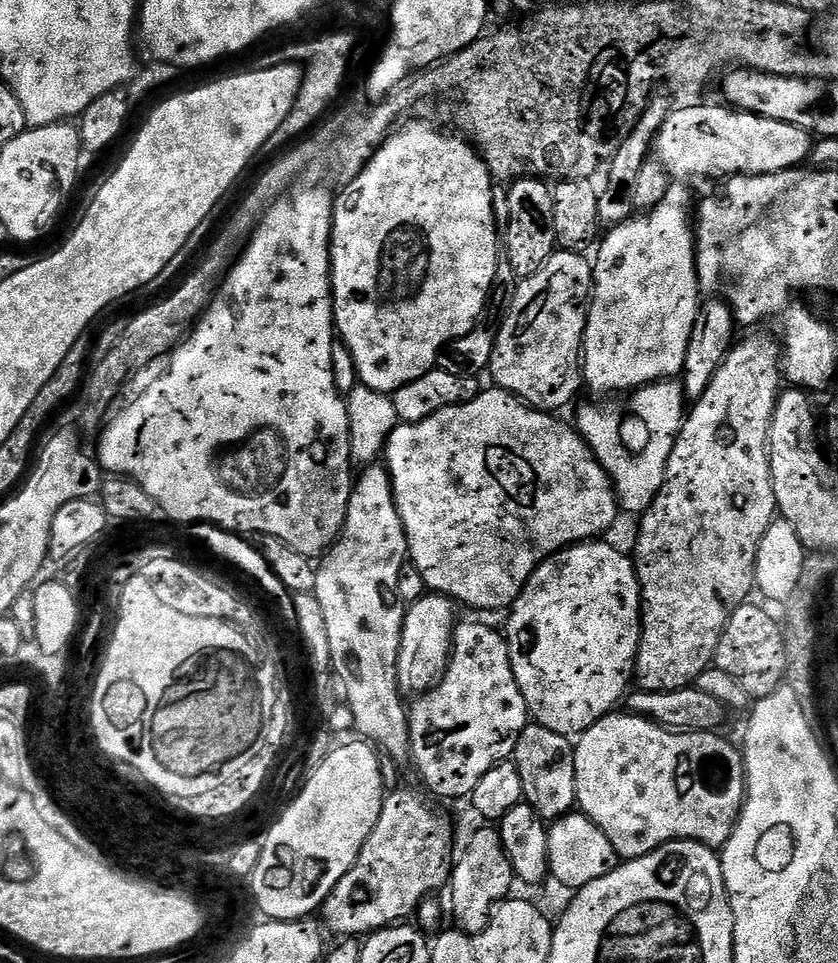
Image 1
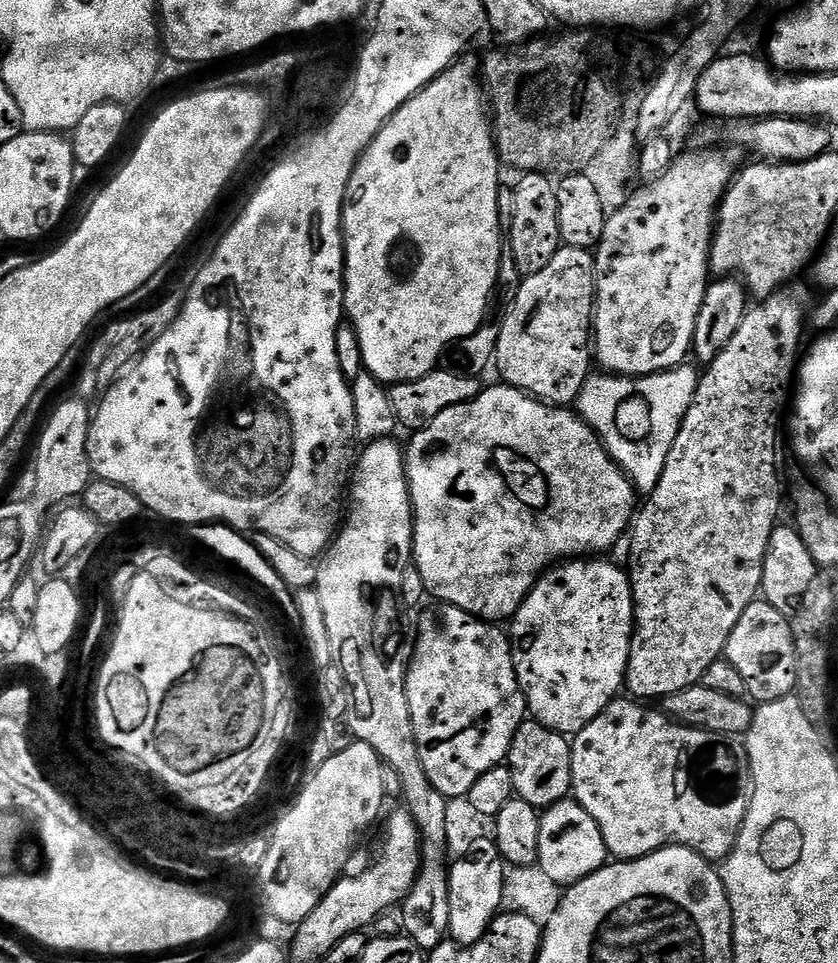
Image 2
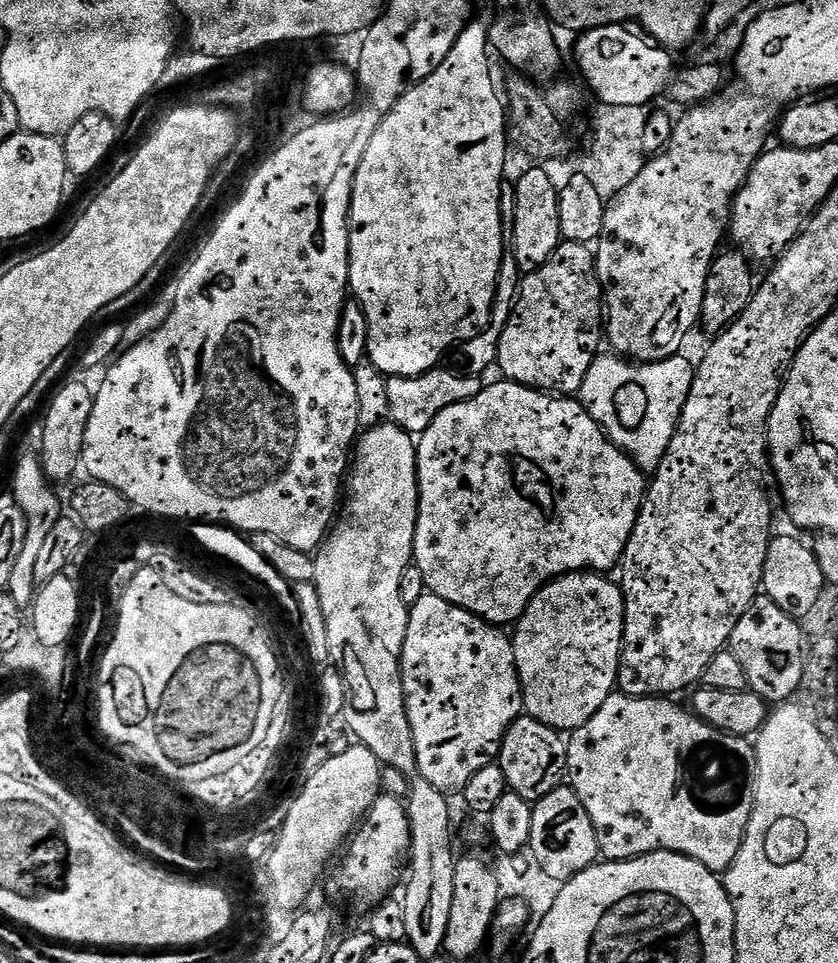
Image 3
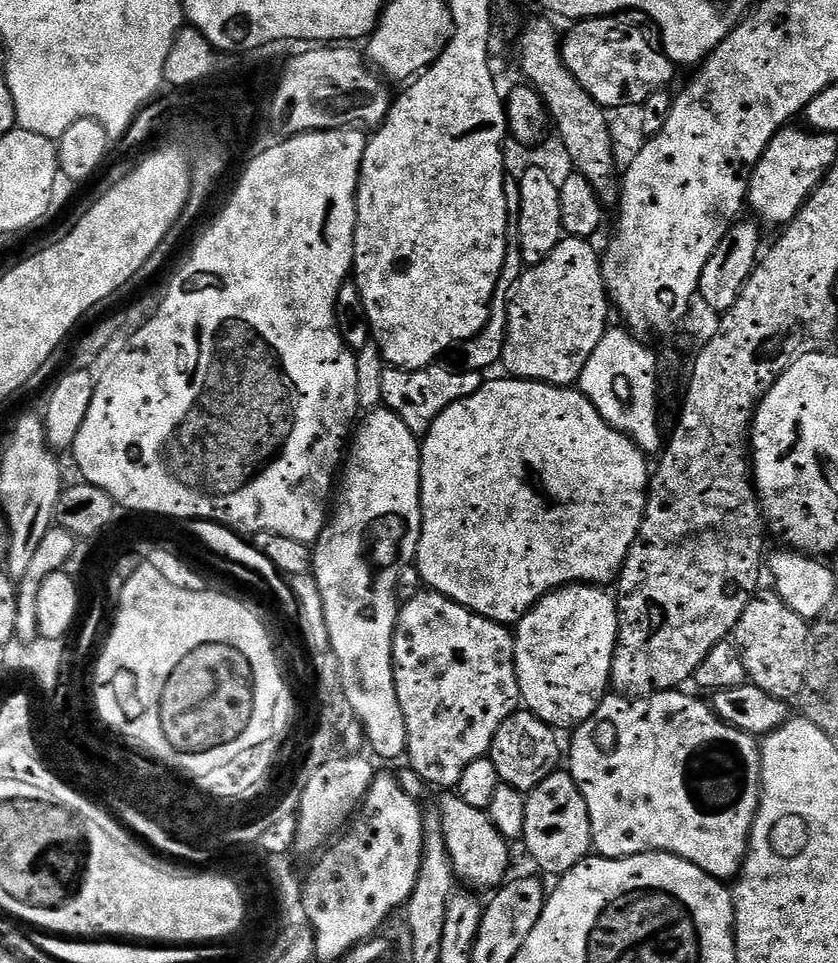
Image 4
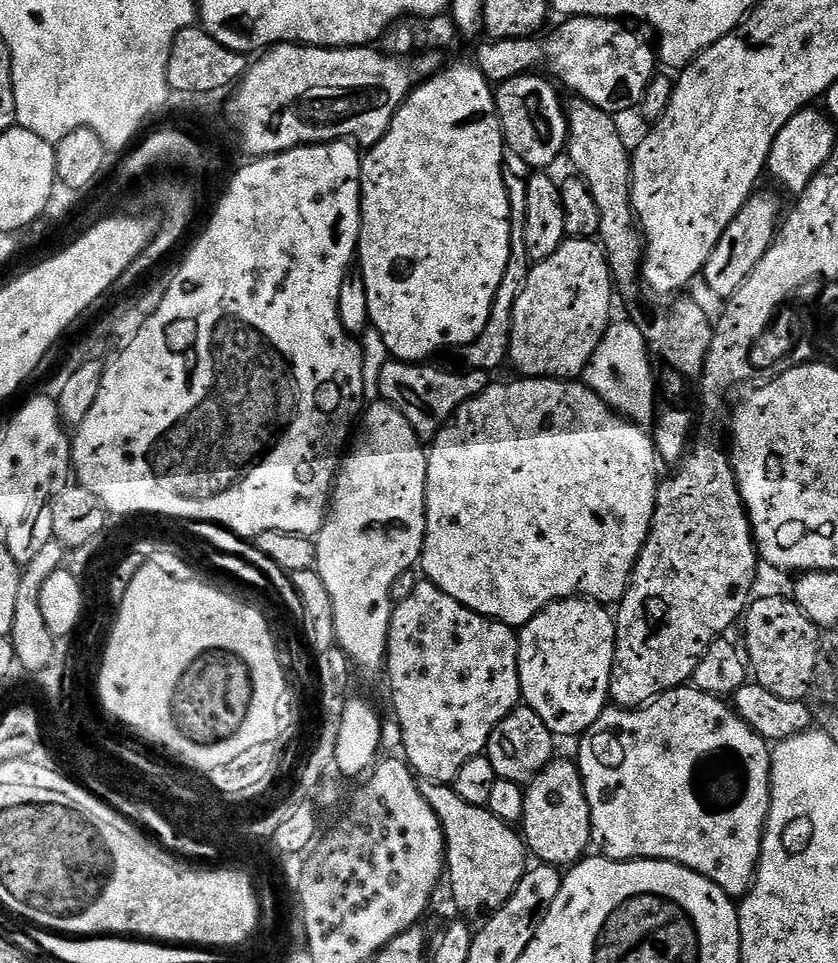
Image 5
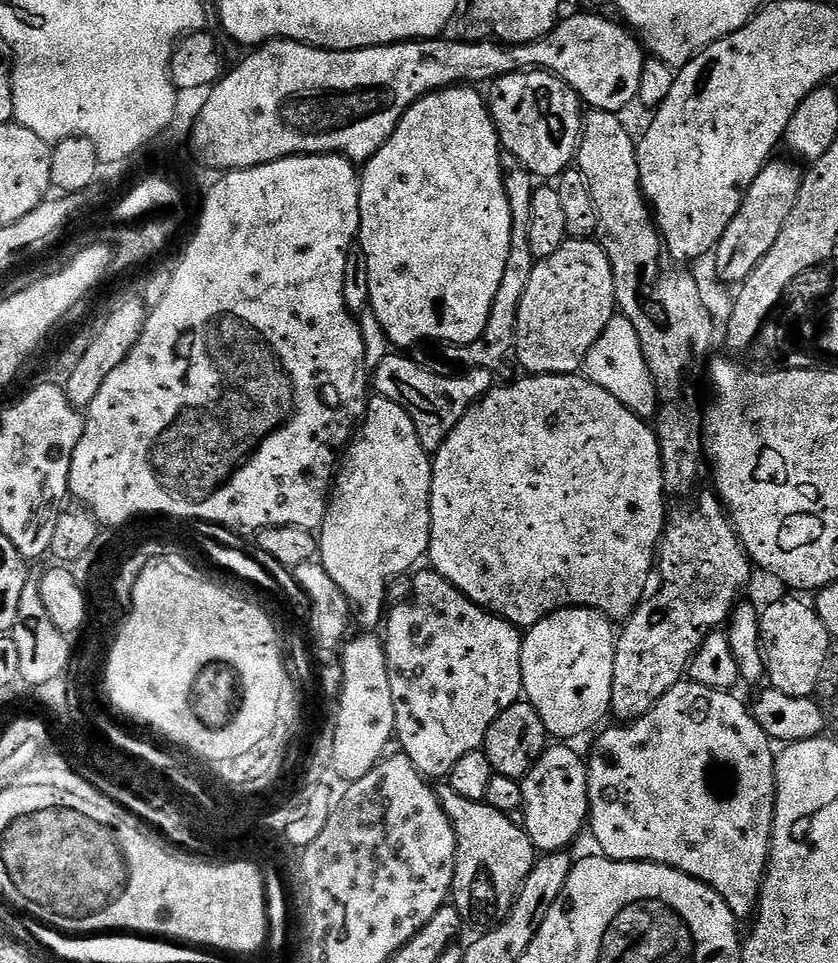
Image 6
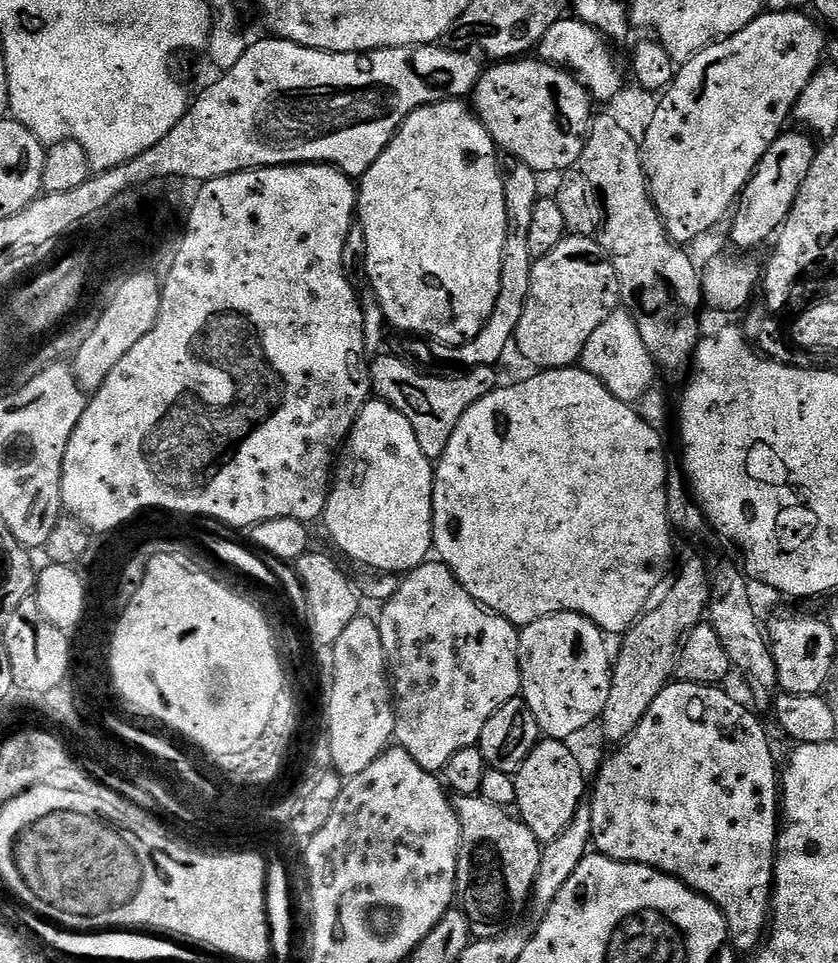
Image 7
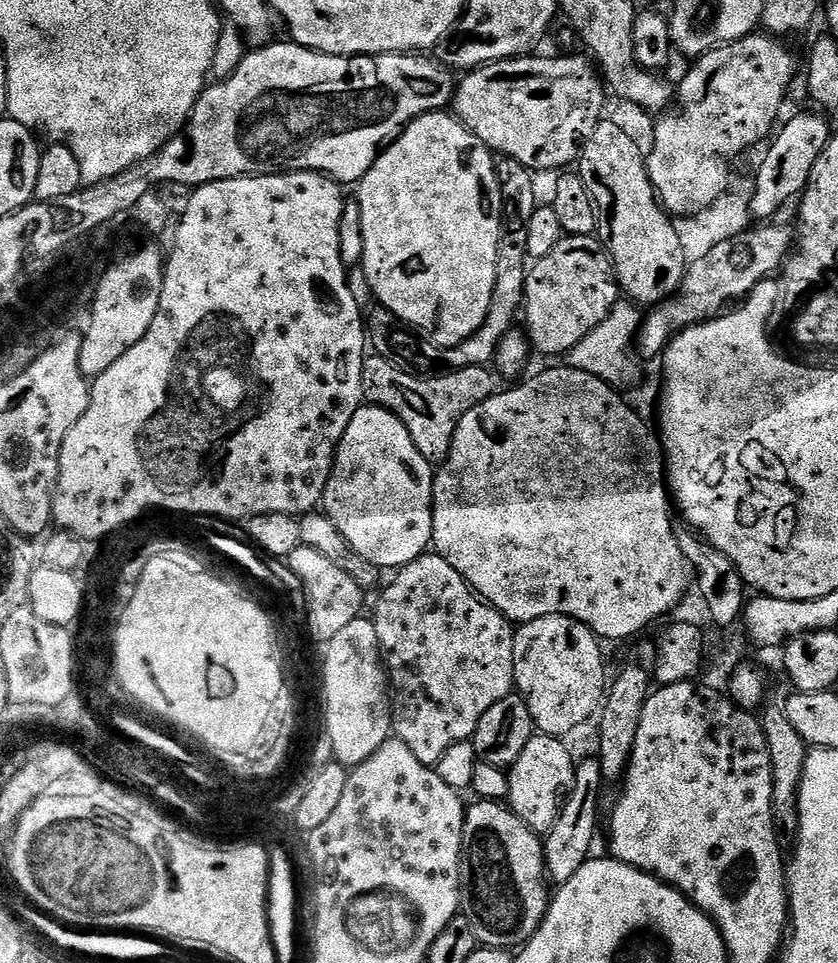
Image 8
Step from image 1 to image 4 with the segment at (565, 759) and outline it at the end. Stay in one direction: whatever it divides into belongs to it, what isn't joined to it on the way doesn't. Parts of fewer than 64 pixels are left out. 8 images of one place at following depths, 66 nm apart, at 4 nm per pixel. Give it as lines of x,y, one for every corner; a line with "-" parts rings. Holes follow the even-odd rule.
527,710
513,712
510,718
506,718
506,722
502,722
502,726
498,726
498,734
494,734
490,753
494,770
498,770
500,775
500,782
525,794
546,782
546,778
557,772
562,764
562,744
560,748
560,740
556,735
557,729
539,720
534,713

